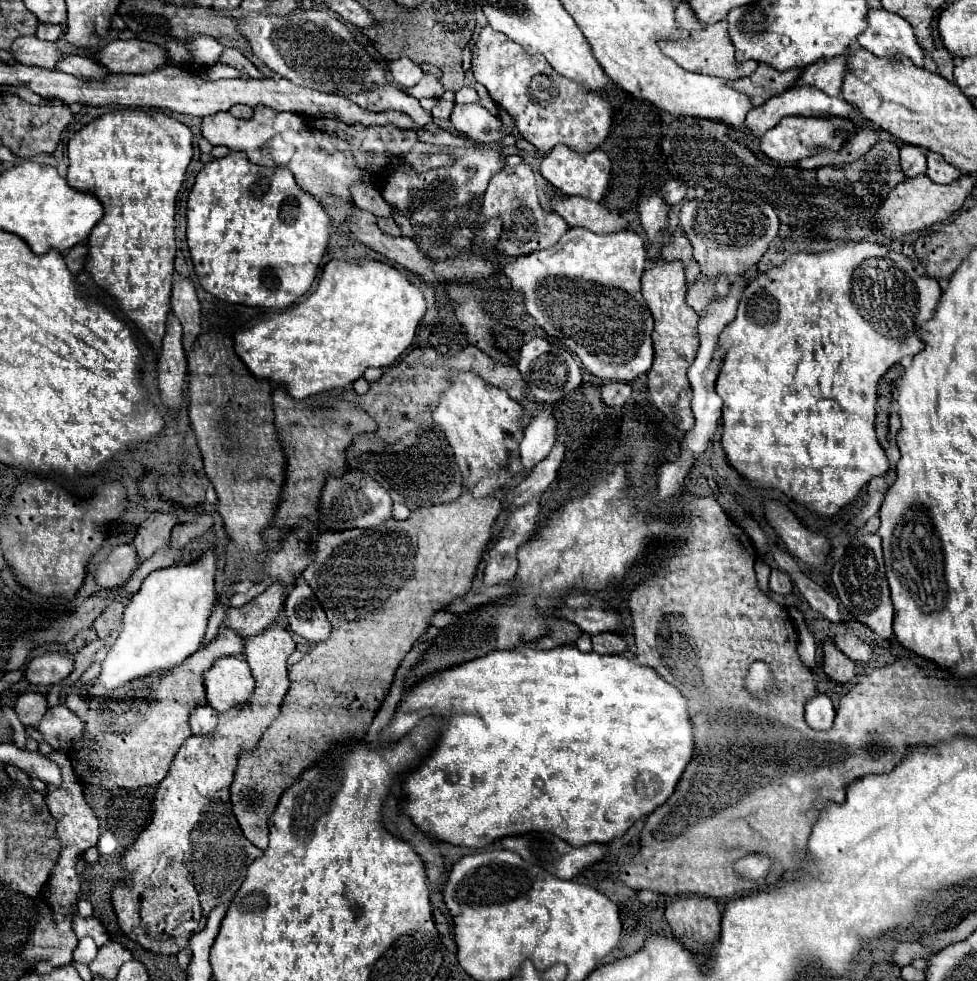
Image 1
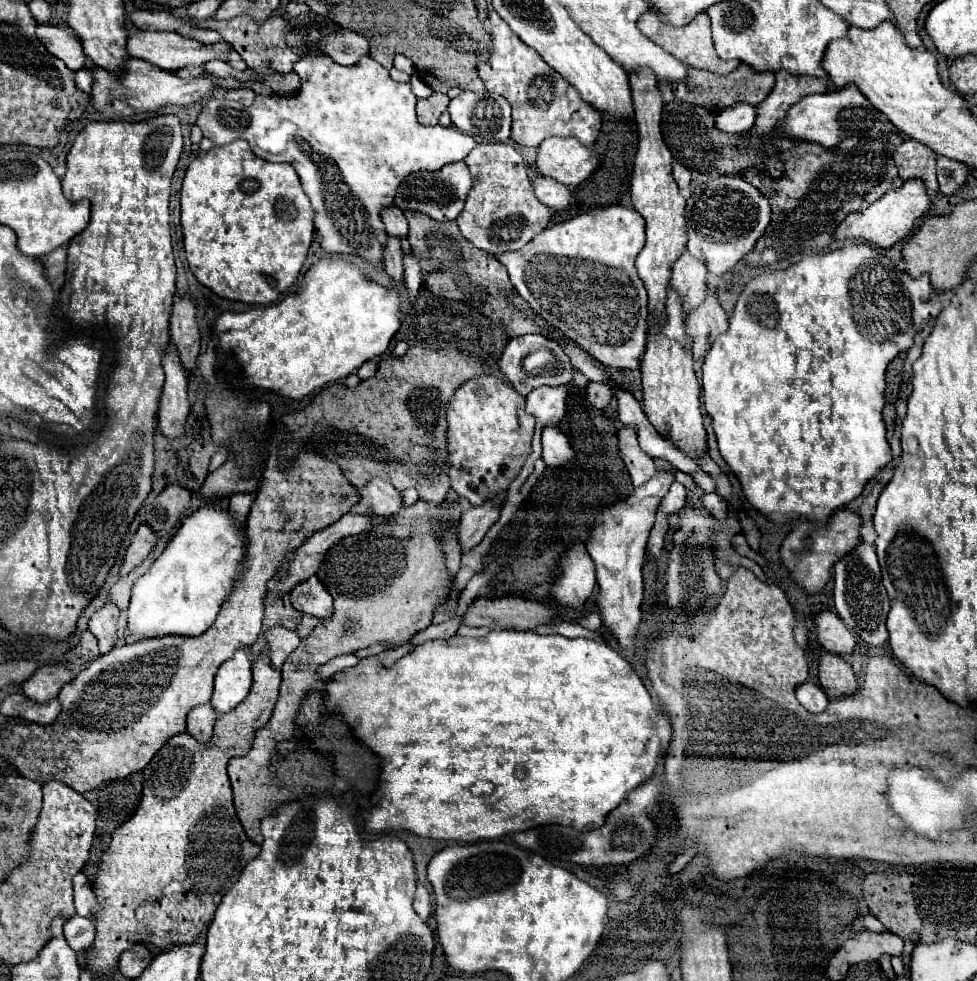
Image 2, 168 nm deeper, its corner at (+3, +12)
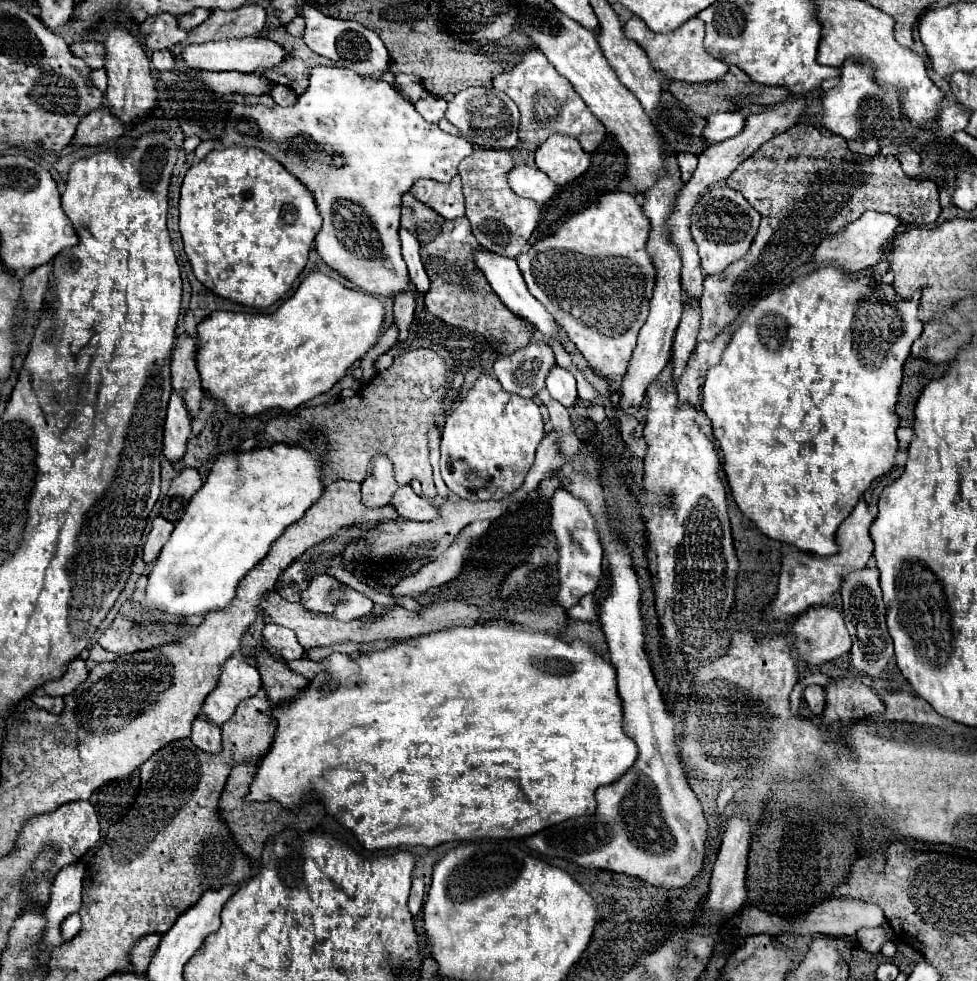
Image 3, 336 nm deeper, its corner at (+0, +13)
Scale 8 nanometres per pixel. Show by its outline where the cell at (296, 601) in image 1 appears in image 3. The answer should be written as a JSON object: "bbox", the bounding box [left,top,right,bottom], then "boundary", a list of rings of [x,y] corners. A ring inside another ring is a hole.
{"bbox":[301,574,373,622],"boundary":[[[317,574],[309,582],[307,590],[301,592],[301,604],[311,612],[329,614],[341,622],[361,618],[373,610],[373,602],[367,596],[327,574]]]}

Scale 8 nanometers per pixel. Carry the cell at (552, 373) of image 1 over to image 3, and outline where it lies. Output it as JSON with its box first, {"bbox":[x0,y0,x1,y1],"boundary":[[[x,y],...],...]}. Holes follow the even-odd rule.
{"bbox":[495,340,557,398],"boundary":[[[533,340],[511,356],[501,356],[495,362],[495,376],[507,392],[533,398],[543,388],[553,366],[557,366],[557,362],[551,346]]]}

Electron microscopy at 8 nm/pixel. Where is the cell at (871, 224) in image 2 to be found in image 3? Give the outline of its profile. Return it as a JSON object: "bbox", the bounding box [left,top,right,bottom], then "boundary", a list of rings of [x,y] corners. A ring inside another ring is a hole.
{"bbox":[813,210,901,272],"boundary":[[[867,210],[859,220],[847,224],[843,230],[827,236],[815,250],[815,256],[813,260],[815,262],[839,262],[845,270],[849,272],[857,272],[857,270],[863,270],[867,266],[873,266],[877,264],[885,252],[889,250],[891,246],[891,238],[895,234],[895,230],[901,226],[901,220],[895,218],[893,214],[887,214],[887,212],[873,212],[873,210]]]}

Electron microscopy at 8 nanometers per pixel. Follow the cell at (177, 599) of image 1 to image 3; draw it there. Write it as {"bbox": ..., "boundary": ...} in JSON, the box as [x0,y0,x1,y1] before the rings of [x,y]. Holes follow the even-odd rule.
{"bbox":[145,444,321,616],"boundary":[[[275,444],[269,450],[223,454],[149,572],[145,600],[167,616],[205,616],[231,604],[237,586],[263,560],[271,544],[321,496],[317,454]]]}

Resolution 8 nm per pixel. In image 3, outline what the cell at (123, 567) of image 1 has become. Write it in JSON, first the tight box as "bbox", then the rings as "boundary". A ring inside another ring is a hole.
{"bbox":[143,516,173,564],"boundary":[[[157,516],[157,518],[153,520],[153,528],[151,528],[151,532],[149,532],[149,536],[147,536],[147,542],[145,542],[145,548],[143,548],[143,562],[145,562],[145,564],[155,562],[157,554],[159,554],[161,548],[165,546],[167,538],[171,536],[171,532],[173,532],[173,524],[171,524],[171,522],[167,522],[167,520],[161,518],[161,516]]]}

